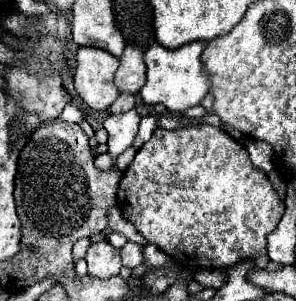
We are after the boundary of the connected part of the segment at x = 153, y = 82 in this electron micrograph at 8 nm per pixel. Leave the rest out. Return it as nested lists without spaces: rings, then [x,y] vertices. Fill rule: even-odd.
[[[192,41],[192,43],[186,43],[184,47],[178,47],[178,49],[166,49],[160,43],[152,43],[144,51],[144,61],[148,67],[148,79],[146,79],[146,85],[140,89],[142,101],[146,105],[162,103],[172,113],[180,113],[188,107],[200,105],[202,97],[210,89],[210,81],[202,73],[202,61],[200,61],[204,47],[206,45],[202,41]]]

